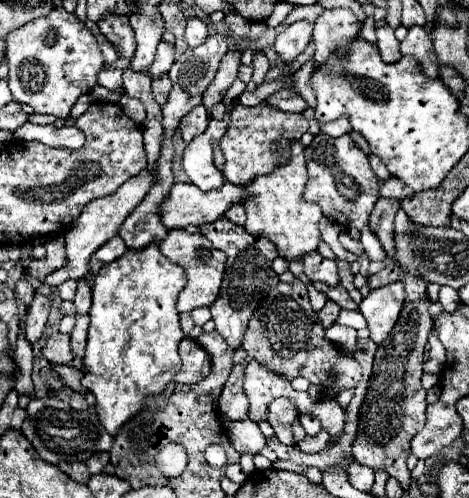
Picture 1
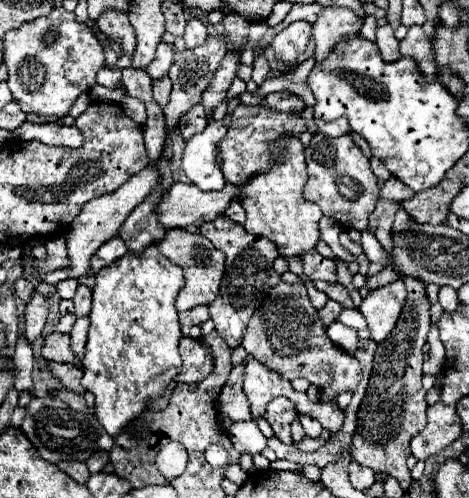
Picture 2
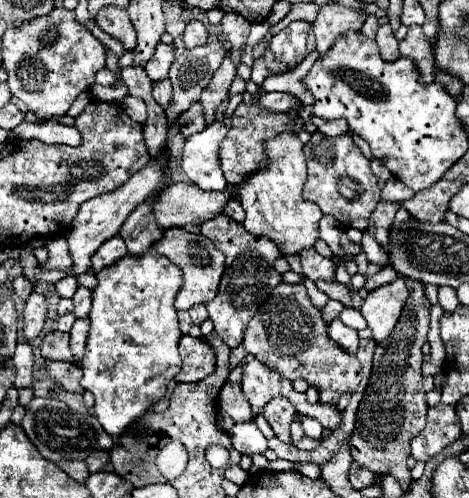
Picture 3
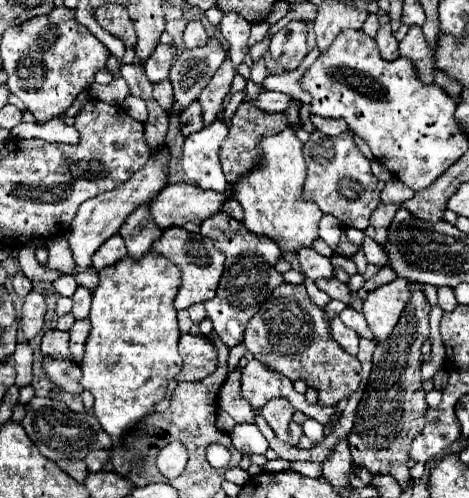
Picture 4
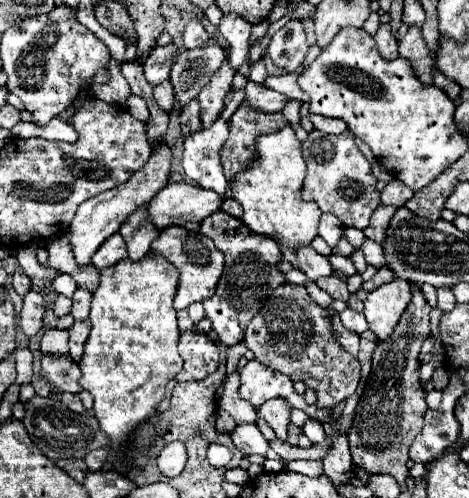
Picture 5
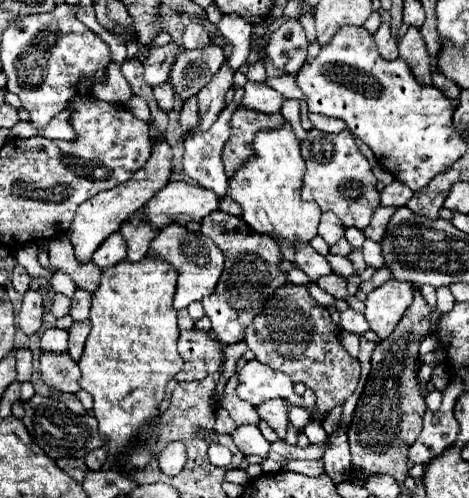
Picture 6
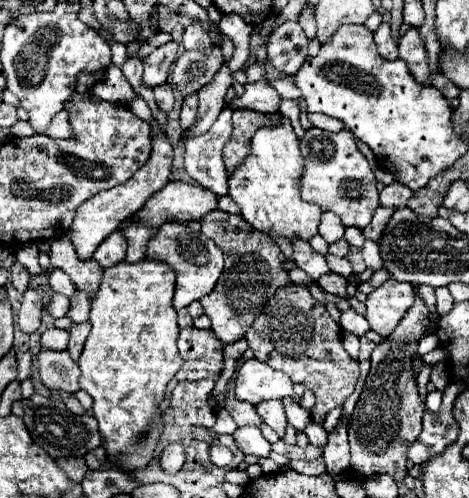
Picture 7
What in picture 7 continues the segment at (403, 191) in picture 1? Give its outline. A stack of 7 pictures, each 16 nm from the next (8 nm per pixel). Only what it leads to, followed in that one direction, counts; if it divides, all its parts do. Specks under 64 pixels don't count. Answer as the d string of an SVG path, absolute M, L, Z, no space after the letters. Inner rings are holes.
M392 182L390 186L384 186L384 190L380 192L380 206L400 210L400 208L406 208L406 202L410 196L412 196L410 188L406 188L398 182Z

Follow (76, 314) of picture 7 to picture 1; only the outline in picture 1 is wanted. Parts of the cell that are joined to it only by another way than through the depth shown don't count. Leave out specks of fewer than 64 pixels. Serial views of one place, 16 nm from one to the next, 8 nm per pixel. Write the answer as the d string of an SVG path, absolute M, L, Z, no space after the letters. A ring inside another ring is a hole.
M78 282L78 290L76 290L76 298L74 298L74 306L76 306L76 314L88 314L90 312L90 304L92 304L92 290L88 284Z

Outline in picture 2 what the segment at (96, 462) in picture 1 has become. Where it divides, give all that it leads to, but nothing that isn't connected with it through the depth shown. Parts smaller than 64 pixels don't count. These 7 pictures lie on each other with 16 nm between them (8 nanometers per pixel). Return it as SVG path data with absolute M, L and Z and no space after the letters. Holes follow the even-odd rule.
M104 450L92 452L92 454L90 454L90 458L86 460L86 464L88 464L88 470L90 470L92 474L102 472L102 468L108 464L108 452L104 452Z

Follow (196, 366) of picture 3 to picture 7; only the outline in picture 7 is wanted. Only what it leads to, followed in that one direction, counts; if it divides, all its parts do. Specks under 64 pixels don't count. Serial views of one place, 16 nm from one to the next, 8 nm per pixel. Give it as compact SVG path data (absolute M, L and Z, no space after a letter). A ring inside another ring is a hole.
M196 326L180 330L178 350L184 358L184 366L178 370L178 380L202 380L218 376L224 370L222 342L212 330L200 330Z

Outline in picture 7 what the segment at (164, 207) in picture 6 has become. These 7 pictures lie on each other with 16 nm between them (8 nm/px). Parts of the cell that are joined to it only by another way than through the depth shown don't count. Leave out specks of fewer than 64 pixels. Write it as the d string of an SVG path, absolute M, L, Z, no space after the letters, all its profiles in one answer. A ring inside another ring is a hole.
M168 182L158 190L138 212L138 224L158 228L164 222L200 220L206 212L216 208L216 194L184 182Z

